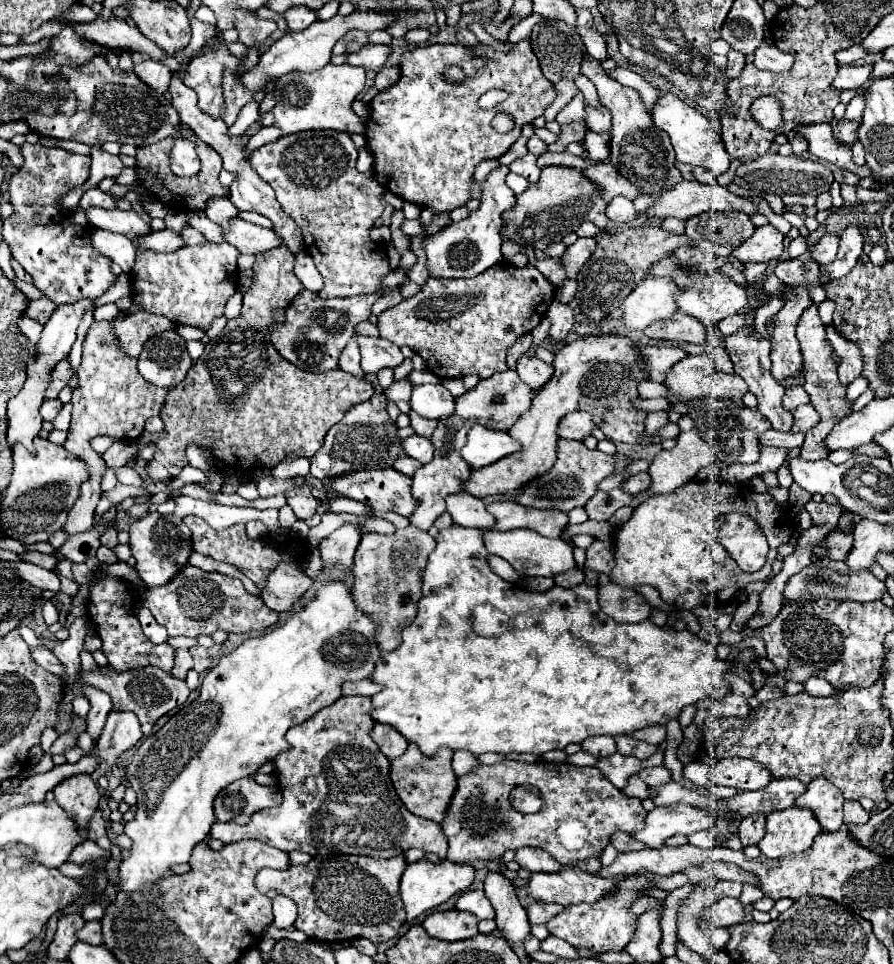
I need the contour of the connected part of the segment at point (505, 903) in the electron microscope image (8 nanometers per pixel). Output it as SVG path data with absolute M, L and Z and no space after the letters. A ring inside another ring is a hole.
M487 874L485 880L485 894L495 908L495 922L501 936L511 944L525 944L531 934L531 924L527 920L525 908L519 904L515 896L515 888L511 880L503 874Z

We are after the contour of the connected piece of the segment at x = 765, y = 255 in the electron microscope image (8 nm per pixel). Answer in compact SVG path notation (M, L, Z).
M771 224L759 226L749 240L733 250L739 262L767 262L777 264L785 250L785 236Z

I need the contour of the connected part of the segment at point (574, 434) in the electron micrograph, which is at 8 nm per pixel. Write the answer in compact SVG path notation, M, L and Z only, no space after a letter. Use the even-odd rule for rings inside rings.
M573 412L559 422L559 436L569 440L583 440L585 436L591 436L593 430L595 422L589 412Z

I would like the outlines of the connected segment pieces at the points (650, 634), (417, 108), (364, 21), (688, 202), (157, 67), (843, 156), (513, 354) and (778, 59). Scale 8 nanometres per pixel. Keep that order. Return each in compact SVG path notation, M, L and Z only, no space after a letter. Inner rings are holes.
M453 524L451 528L439 530L437 534L437 548L429 554L427 566L423 570L423 596L419 600L419 612L417 618L403 630L403 642L399 648L395 648L393 652L385 652L381 654L381 658L375 664L375 670L371 674L371 682L381 684L383 690L377 692L371 700L373 700L373 712L371 718L375 722L381 724L389 724L393 726L403 738L407 738L407 742L413 742L419 746L419 750L425 756L435 756L441 748L449 748L449 750L469 750L473 756L481 756L487 752L501 752L501 754L511 754L511 752L531 752L531 754L545 754L549 750L563 750L567 744L571 742L583 742L589 736L615 736L615 734L631 734L639 728L645 728L647 724L665 724L671 718L679 716L679 712L689 706L695 704L703 698L725 698L729 694L729 686L723 680L723 674L731 668L729 660L721 660L715 652L713 646L709 646L707 642L703 642L697 634L689 632L689 630L673 630L669 626L655 626L653 622L637 622L637 624L617 624L613 622L613 618L609 618L599 602L597 602L597 588L589 586L589 584L579 584L573 588L561 588L561 586L553 586L547 592L529 592L529 590L521 590L509 582L505 582L503 578L499 578L497 574L493 574L489 570L487 564L487 548L483 544L483 530L477 528L463 528ZM479 604L493 604L495 608L501 608L509 618L511 618L511 626L505 634L501 636L477 636L471 628L471 612L475 606Z
M521 40L515 44L515 48L509 54L495 52L489 48L489 58L481 58L479 52L473 48L465 48L461 44L431 44L425 48L413 48L407 50L401 56L401 78L387 90L379 92L371 100L371 114L367 118L367 146L373 154L373 172L377 182L391 190L395 196L417 204L421 208L429 208L435 214L451 212L459 206L463 206L471 198L471 182L473 182L473 168L491 158L501 158L511 144L521 134L521 124L533 122L533 118L543 116L543 110L553 102L555 88L553 84L541 74L537 56L533 54L529 40ZM455 64L461 66L467 74L467 80L461 84L449 84L443 80L443 68ZM501 88L509 92L509 98L499 104L493 110L481 110L477 106L479 96L485 90ZM497 110L507 112L513 116L515 128L507 134L495 132L491 126L493 118L497 116Z
M353 12L349 16L333 16L327 22L313 22L307 30L299 30L299 32L287 32L281 40L277 40L273 46L269 46L261 56L259 62L255 64L255 68L251 68L249 72L245 72L241 76L243 86L249 92L257 92L257 90L267 90L267 82L269 80L277 80L289 72L301 70L319 70L319 66L325 66L329 62L333 44L347 32L347 30L363 30L363 32L371 32L371 30L385 30L385 26L391 22L393 18L385 16L385 14L377 14L377 12Z
M681 180L673 190L657 196L655 202L645 210L645 214L649 218L667 218L667 216L673 216L673 218L687 220L691 216L697 216L697 214L703 214L703 212L709 212L709 210L719 210L719 212L745 212L745 214L751 216L755 212L755 206L749 200L745 200L745 198L729 192L725 186L719 186L719 184L707 186L707 184L697 182L697 180L693 180L693 182Z
M145 60L141 64L137 64L133 68L133 72L151 88L155 88L157 92L167 92L169 88L169 82L171 82L171 70L161 64L161 62L155 62L155 60Z
M799 124L797 130L803 134L803 138L809 142L809 152L817 158L823 158L837 168L847 168L859 178L869 178L871 172L867 166L855 166L851 160L851 150L847 146L841 146L833 140L831 124Z
M526 333L519 337L511 348L507 351L507 366L509 369L516 369L517 361L521 354L527 352L533 342L532 334Z
M763 42L757 50L755 50L755 60L753 64L759 70L769 70L769 72L785 72L793 66L793 56L785 54L781 50L777 50L777 46L773 46L773 42Z

